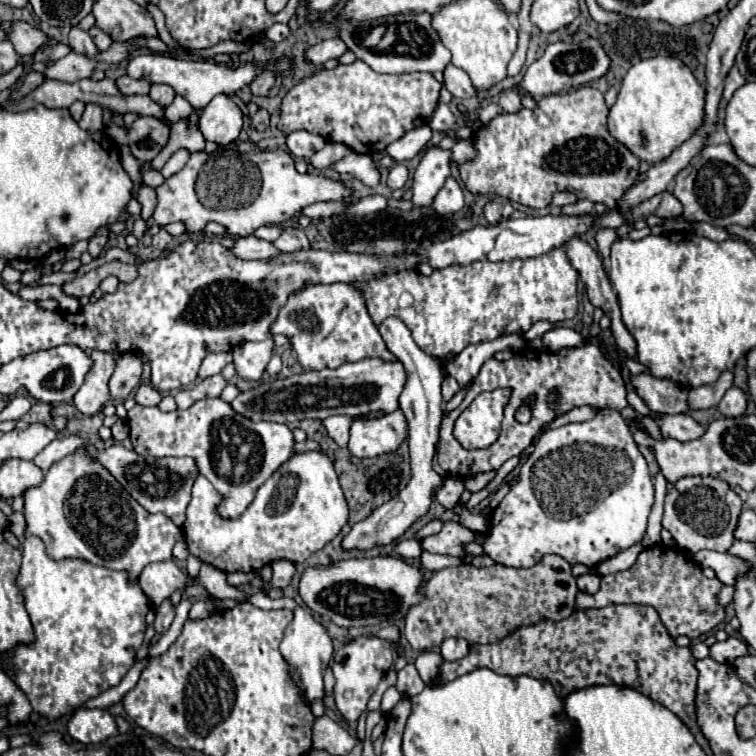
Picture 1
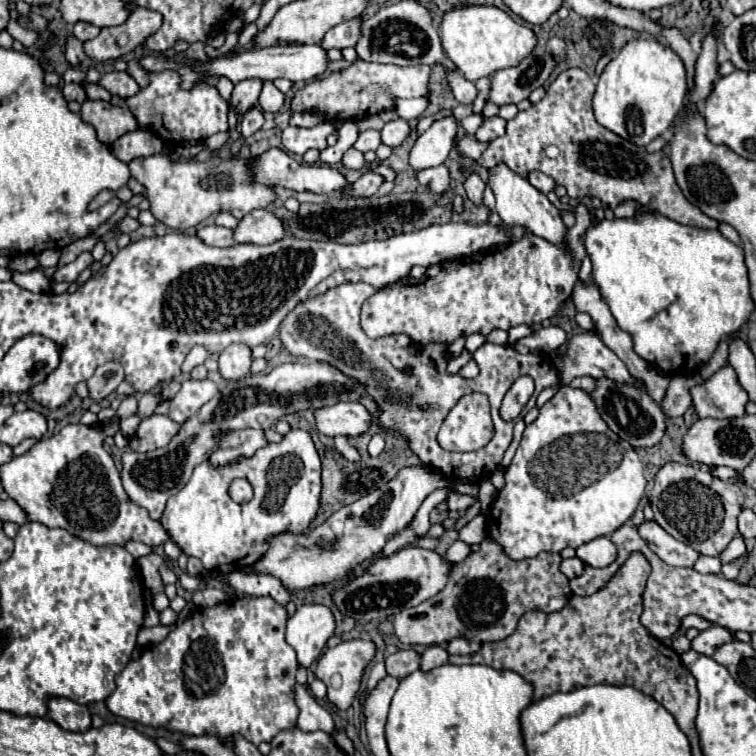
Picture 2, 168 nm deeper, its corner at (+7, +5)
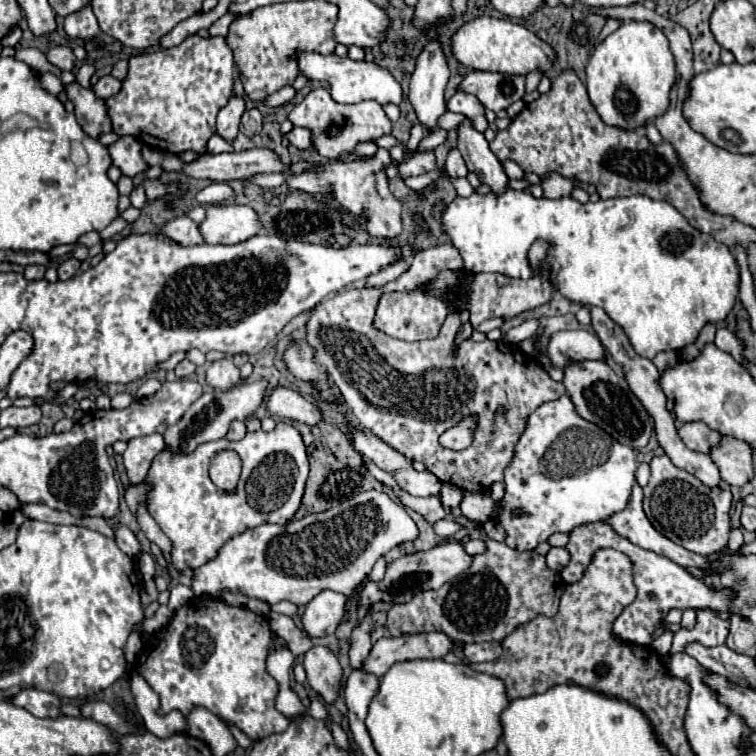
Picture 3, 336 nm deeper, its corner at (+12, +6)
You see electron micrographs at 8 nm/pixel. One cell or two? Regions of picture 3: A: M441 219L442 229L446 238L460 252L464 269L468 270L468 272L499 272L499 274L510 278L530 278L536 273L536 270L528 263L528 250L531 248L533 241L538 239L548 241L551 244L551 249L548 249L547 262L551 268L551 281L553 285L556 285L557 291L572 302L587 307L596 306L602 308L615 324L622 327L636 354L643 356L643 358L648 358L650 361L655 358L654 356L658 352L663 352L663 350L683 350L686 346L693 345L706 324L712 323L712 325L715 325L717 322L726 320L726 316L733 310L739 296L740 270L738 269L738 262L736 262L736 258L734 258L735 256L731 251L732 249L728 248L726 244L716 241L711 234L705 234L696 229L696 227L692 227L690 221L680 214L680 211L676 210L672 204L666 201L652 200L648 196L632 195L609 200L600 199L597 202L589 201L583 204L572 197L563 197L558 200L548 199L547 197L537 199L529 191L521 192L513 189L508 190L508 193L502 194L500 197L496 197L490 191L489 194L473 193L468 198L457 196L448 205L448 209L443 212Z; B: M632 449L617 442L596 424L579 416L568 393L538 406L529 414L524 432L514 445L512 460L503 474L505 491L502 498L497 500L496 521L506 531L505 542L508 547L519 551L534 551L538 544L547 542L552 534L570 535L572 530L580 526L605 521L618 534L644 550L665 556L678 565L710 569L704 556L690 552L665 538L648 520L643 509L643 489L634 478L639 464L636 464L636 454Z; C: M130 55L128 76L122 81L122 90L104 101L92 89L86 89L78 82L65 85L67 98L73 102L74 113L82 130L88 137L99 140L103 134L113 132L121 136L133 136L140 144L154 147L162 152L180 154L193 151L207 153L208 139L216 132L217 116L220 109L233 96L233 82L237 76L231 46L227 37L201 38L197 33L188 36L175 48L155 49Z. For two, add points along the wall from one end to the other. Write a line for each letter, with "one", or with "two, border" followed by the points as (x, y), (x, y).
A: one
B: two, border (636, 482), (631, 488), (626, 505), (605, 521)
C: two, border (105, 100), (109, 115), (113, 130)

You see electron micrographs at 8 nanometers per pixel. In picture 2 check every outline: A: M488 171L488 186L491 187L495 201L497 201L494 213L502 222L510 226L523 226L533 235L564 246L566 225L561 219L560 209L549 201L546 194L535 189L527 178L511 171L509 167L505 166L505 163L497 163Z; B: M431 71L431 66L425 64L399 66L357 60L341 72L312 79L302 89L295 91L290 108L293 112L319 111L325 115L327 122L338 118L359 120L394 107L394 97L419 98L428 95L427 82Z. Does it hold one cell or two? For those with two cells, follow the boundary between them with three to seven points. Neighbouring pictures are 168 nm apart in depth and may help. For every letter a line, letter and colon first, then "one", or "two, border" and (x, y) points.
A: one
B: one

